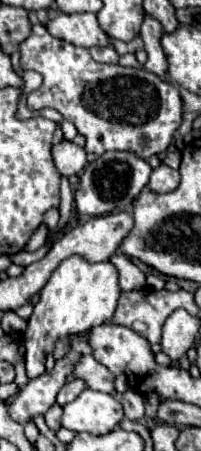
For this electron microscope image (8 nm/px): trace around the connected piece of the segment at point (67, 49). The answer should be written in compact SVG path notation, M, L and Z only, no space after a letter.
M42 23L32 25L28 39L20 43L20 67L38 71L44 81L30 93L28 109L54 107L72 121L86 137L86 153L102 155L110 149L134 151L142 159L164 153L182 123L182 99L178 85L162 81L158 75L122 65L96 63L86 47L72 45L48 33Z

